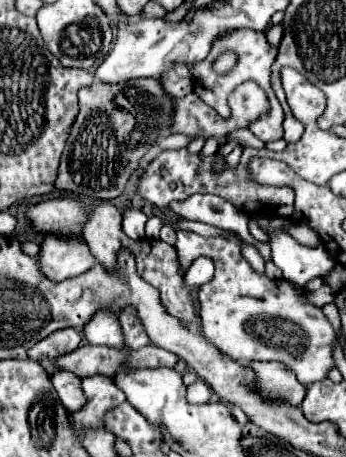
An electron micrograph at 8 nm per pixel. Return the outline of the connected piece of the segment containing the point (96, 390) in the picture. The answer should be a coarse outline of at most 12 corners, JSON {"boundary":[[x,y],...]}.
{"boundary":[[106,375],[84,377],[88,403],[72,413],[80,427],[100,427],[110,407],[126,401],[124,391]]}

